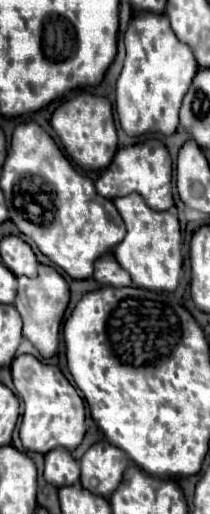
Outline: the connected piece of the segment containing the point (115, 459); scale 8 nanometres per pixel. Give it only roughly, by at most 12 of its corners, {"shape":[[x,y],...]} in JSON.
{"shape":[[96,442],[80,460],[82,486],[110,498],[128,456]]}

